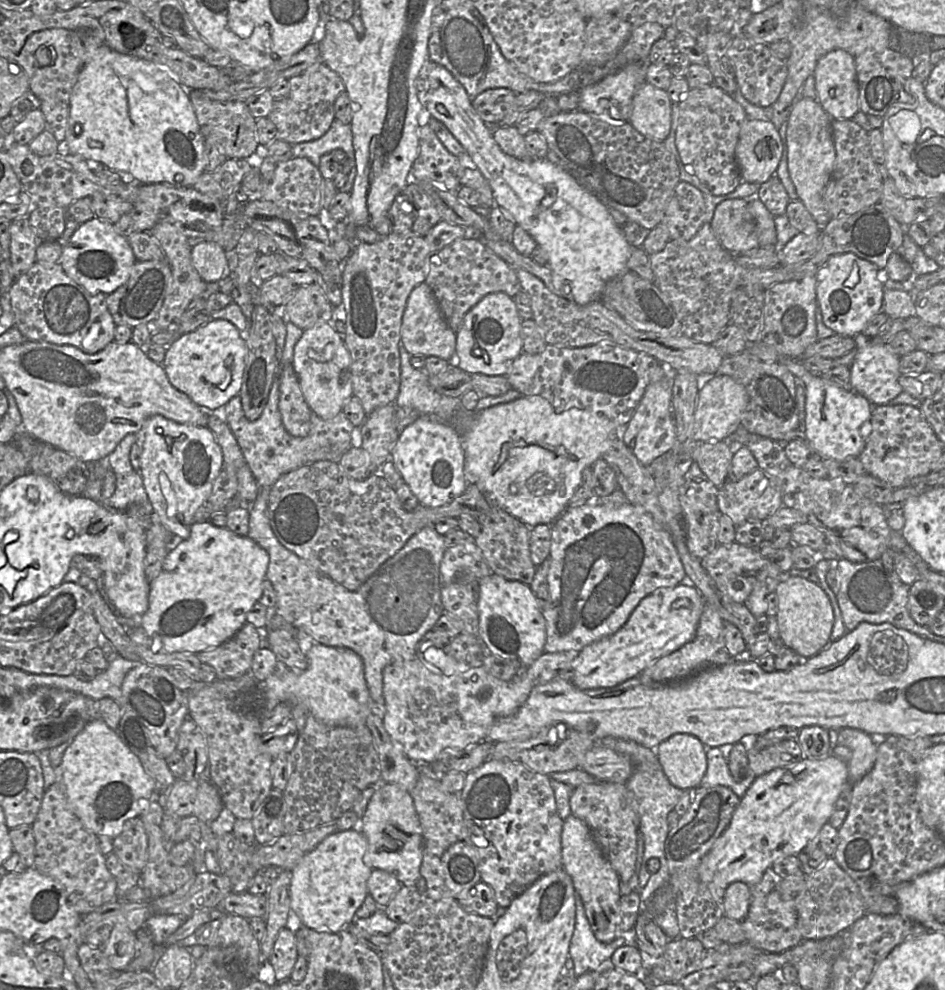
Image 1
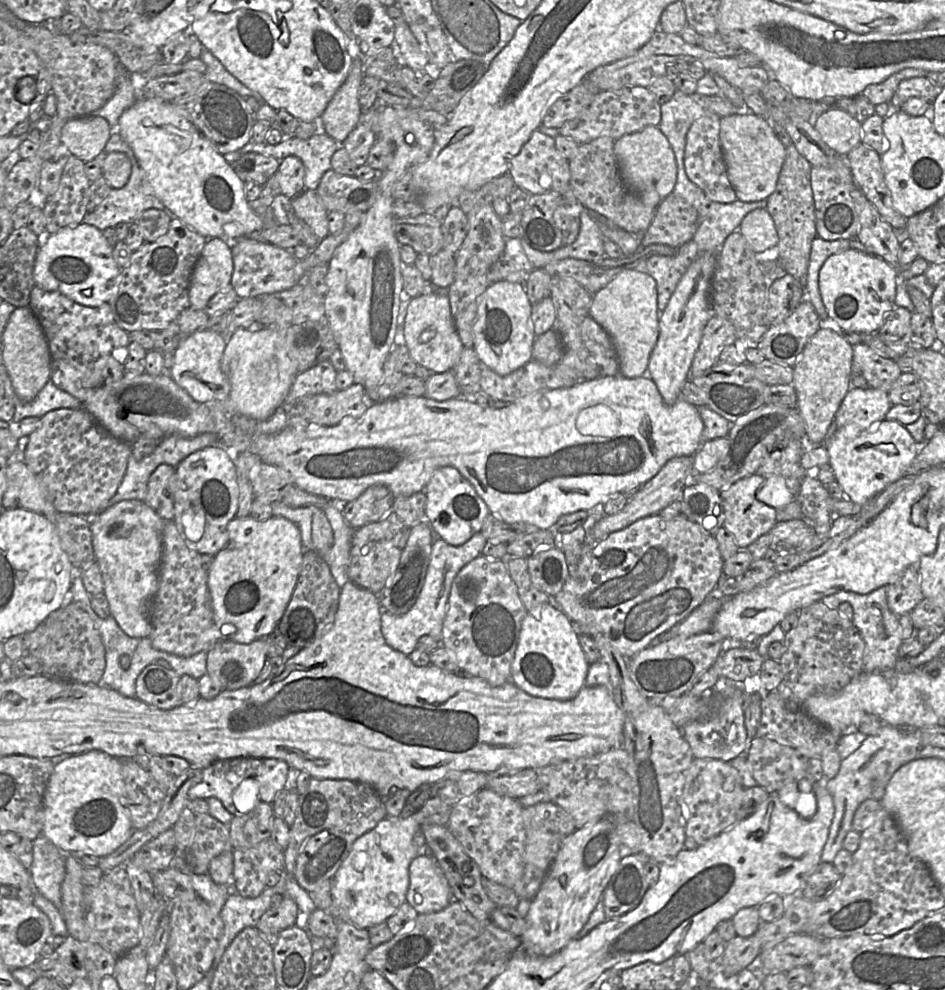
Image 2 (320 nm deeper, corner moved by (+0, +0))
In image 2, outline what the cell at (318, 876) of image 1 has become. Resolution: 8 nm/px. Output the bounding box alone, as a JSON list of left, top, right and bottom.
[331,797,453,929]

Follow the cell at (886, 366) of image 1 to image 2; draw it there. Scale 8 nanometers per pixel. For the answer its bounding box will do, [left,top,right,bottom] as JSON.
[835,387,891,439]

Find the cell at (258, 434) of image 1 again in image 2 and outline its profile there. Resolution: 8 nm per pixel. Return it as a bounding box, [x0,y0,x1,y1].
[281,359,337,410]

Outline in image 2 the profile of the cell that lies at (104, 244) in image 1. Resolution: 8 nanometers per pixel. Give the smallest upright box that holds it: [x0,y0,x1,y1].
[34,223,122,306]

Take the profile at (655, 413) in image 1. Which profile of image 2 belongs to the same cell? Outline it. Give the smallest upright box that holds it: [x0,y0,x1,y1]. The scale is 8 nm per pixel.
[647,253,716,405]

